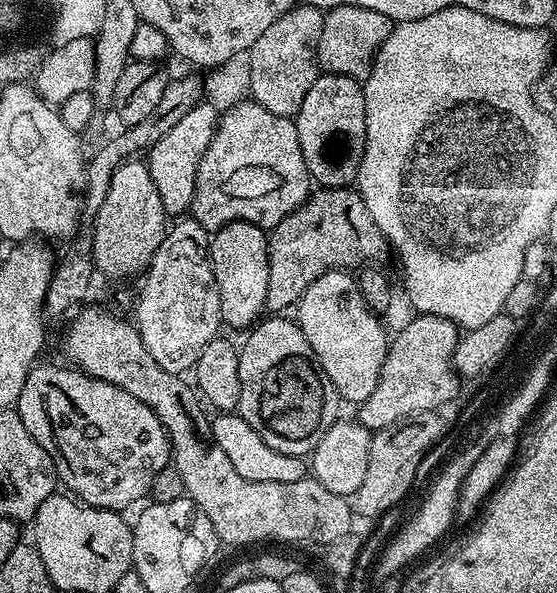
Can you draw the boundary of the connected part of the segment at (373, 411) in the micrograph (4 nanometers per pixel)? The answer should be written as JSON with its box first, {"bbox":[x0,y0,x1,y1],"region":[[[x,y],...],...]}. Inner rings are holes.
{"bbox":[357,314,460,433],"region":[[[415,314],[413,318],[408,320],[395,335],[393,332],[386,349],[380,381],[376,381],[376,389],[368,393],[366,400],[357,404],[357,422],[363,423],[371,433],[385,427],[392,427],[395,423],[409,420],[416,415],[437,412],[442,409],[438,407],[452,402],[458,395],[460,376],[454,369],[454,350],[460,338],[458,324],[450,319],[441,319],[438,315]]]}

